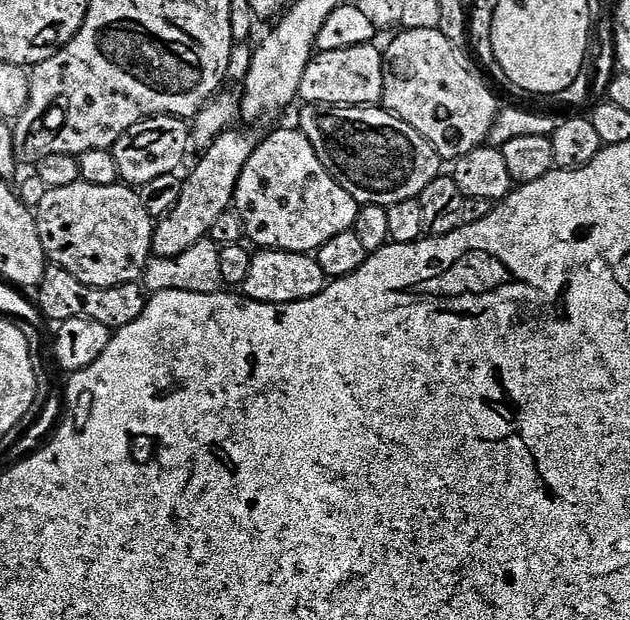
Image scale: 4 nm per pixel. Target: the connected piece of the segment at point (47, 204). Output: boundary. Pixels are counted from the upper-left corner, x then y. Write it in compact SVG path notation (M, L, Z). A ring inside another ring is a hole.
M79 181L76 184L68 184L64 188L47 189L44 200L40 200L40 204L36 207L36 217L38 219L38 231L42 237L42 243L46 249L49 261L56 266L63 266L68 272L72 272L80 280L84 280L84 284L89 286L99 286L100 288L112 288L120 284L128 284L129 282L139 281L146 273L146 264L152 257L154 249L154 227L155 219L151 218L146 205L142 203L142 195L137 189L131 188L126 184L116 186L101 186L100 184L92 184L91 182Z

